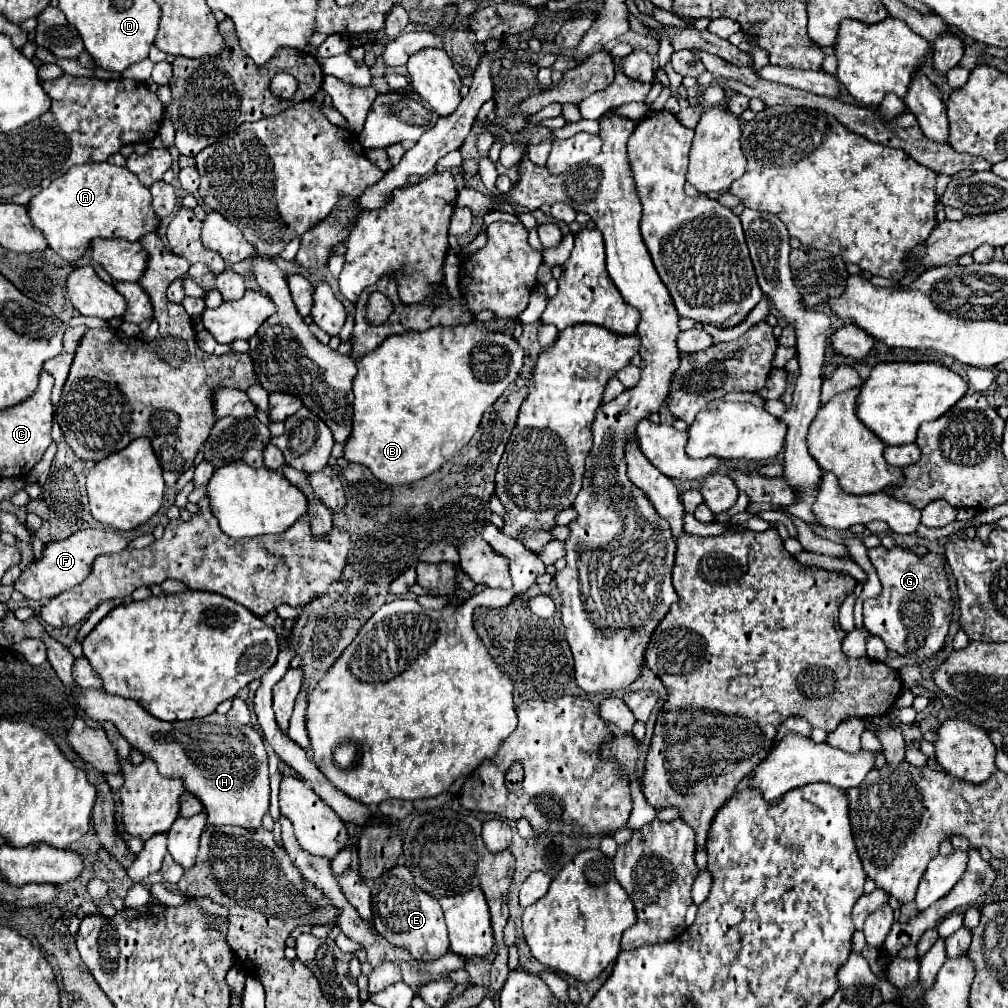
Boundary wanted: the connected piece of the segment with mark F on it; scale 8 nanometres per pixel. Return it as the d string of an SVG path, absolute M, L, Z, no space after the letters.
M82 529L76 531L74 535L70 535L64 541L52 541L46 543L42 549L42 557L34 559L16 579L14 589L20 591L26 599L36 599L36 601L46 601L56 597L62 591L72 589L74 585L82 583L86 579L86 575L90 573L90 565L94 561L94 557L98 555L108 555L108 553L118 553L122 549L126 549L126 537L116 531L116 529Z

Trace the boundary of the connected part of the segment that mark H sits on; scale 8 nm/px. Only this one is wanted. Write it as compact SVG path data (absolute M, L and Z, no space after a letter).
M82 689L78 703L80 703L80 709L84 709L92 719L112 721L134 749L154 759L160 775L182 779L186 789L202 801L210 825L216 825L216 827L218 825L242 825L246 829L256 829L262 825L262 815L268 811L268 805L270 805L268 755L266 755L266 745L260 733L252 729L252 725L234 725L226 719L226 715L218 715L218 713L206 715L202 719L178 721L178 723L158 721L156 717L150 717L150 713L146 713L146 709L142 709L142 705L138 705L136 701L106 693L104 689L100 691Z

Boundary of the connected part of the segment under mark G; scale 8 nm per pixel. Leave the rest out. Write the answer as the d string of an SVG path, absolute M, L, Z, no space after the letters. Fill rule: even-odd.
M874 547L868 551L868 557L872 565L878 571L878 577L882 581L882 593L872 599L874 603L864 601L864 629L876 637L880 637L890 651L896 651L898 655L910 655L910 657L932 657L936 651L944 647L948 627L952 623L952 611L954 611L954 599L952 599L952 589L948 581L948 571L946 571L946 559L942 553L926 553L924 557L914 555L908 549L902 547Z

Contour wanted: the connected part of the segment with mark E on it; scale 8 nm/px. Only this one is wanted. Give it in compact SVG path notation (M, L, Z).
M396 865L390 873L382 873L378 881L368 881L372 891L372 919L374 927L394 945L406 947L414 957L422 961L434 961L448 953L448 935L446 923L436 897L422 893L418 885L414 885L414 877L406 865Z

